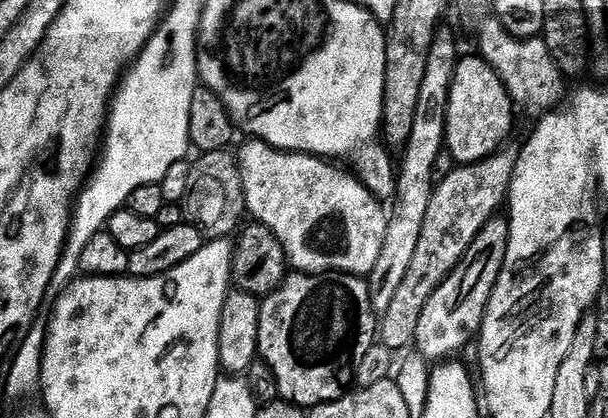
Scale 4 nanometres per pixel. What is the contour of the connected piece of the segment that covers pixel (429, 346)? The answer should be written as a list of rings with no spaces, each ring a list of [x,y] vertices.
[[[495,216],[476,235],[472,247],[462,256],[462,261],[446,277],[442,285],[434,289],[427,299],[416,327],[414,345],[417,356],[427,363],[442,363],[453,358],[466,344],[473,342],[482,328],[482,320],[490,302],[490,292],[494,290],[496,279],[502,270],[506,244],[510,238],[510,227],[507,218]]]

